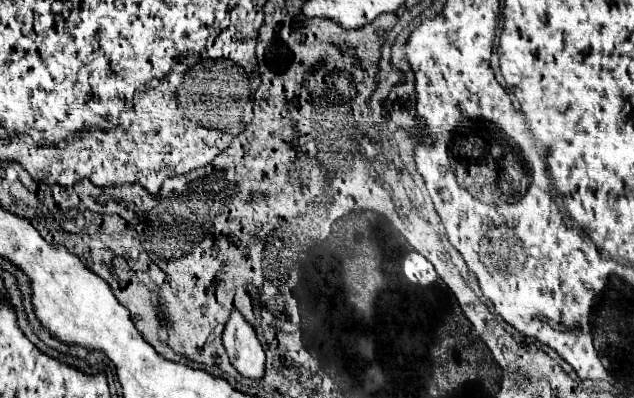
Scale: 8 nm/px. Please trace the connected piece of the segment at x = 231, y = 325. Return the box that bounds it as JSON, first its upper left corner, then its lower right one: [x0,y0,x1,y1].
[224,311,264,379]

